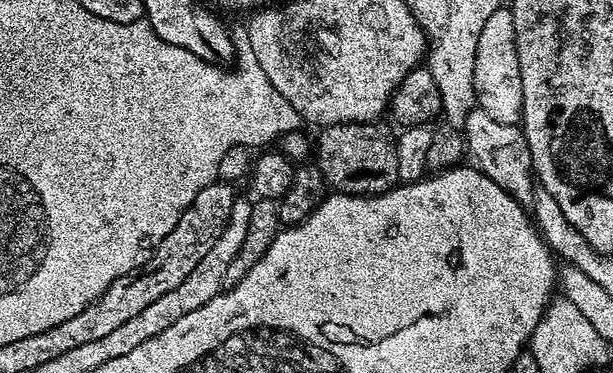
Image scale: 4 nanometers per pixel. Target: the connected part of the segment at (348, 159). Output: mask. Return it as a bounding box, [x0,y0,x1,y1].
[314,122,398,196]

